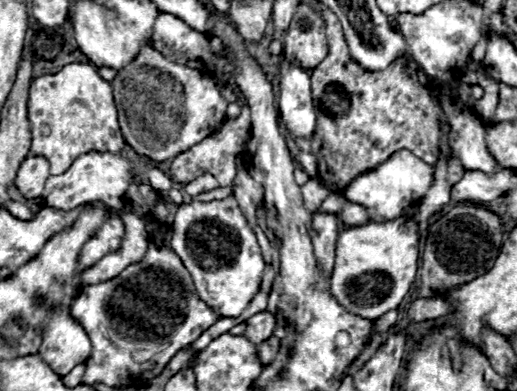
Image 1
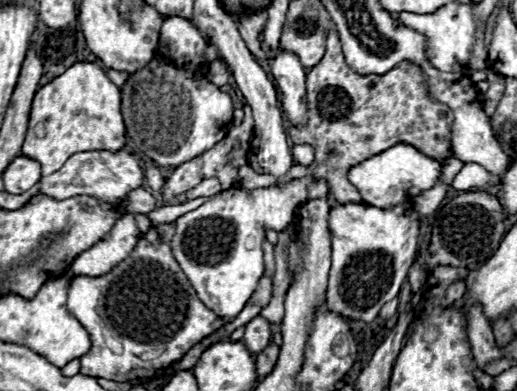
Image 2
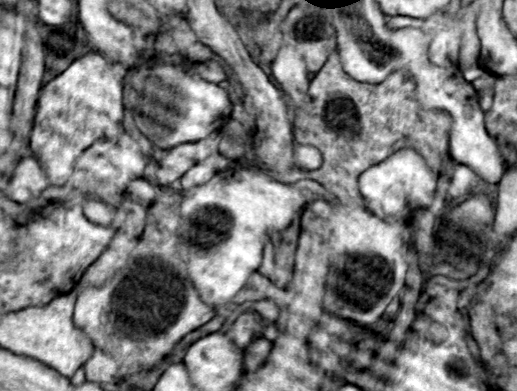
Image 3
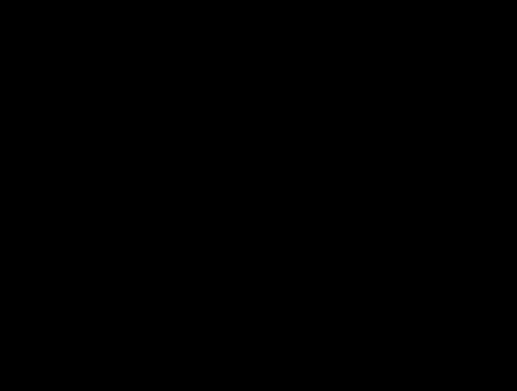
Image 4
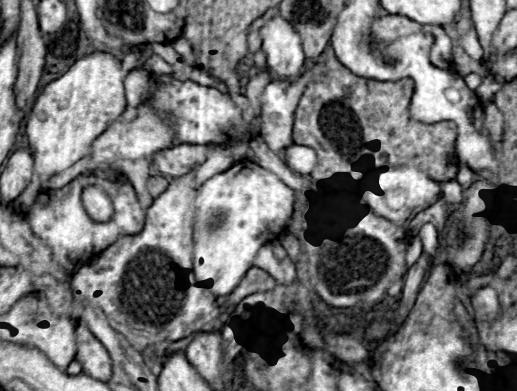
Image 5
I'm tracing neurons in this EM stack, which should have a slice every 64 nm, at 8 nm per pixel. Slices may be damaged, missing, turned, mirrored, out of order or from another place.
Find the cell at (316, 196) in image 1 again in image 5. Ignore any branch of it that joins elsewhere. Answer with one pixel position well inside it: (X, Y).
(239, 212)

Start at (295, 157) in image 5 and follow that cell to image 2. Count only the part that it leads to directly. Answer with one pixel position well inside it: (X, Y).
(303, 155)

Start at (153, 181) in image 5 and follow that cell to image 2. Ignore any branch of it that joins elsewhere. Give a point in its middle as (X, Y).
(140, 202)

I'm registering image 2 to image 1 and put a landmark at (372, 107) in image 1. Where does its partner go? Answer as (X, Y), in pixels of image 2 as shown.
(370, 103)

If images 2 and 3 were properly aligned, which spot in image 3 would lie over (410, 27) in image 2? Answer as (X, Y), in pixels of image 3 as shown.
(404, 31)

